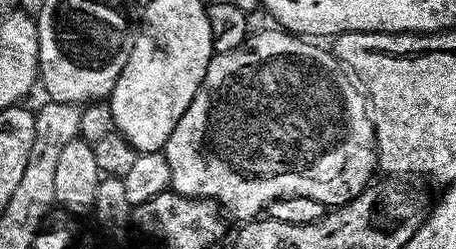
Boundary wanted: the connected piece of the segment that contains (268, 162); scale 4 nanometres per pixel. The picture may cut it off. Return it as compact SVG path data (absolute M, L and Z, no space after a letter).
M283 28L271 29L260 30L257 34L256 31L249 33L244 43L234 48L234 52L213 54L206 68L206 76L194 100L190 100L190 108L186 108L182 120L178 120L174 132L170 132L170 140L164 145L162 151L168 161L168 175L172 181L171 189L177 194L185 194L187 198L211 200L223 207L229 215L232 213L234 217L240 218L238 220L255 219L270 203L277 202L280 198L293 198L294 196L306 196L309 203L319 204L324 208L344 206L364 191L365 186L373 181L372 173L377 173L378 170L376 126L372 122L370 103L362 93L361 87L350 77L349 71L345 69L340 59L329 47L328 50L324 47L327 45L319 41L289 34Z

